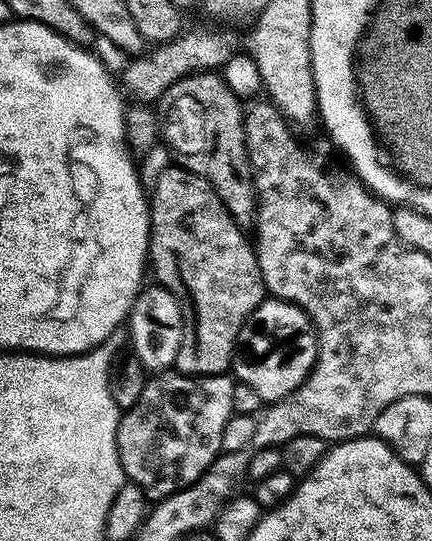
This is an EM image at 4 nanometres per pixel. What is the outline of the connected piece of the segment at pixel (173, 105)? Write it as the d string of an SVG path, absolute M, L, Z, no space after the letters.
M213 71L179 78L167 87L159 102L160 140L172 150L172 160L207 179L235 223L242 231L249 231L257 219L257 192L245 146L245 114L242 98L227 87L224 76Z

